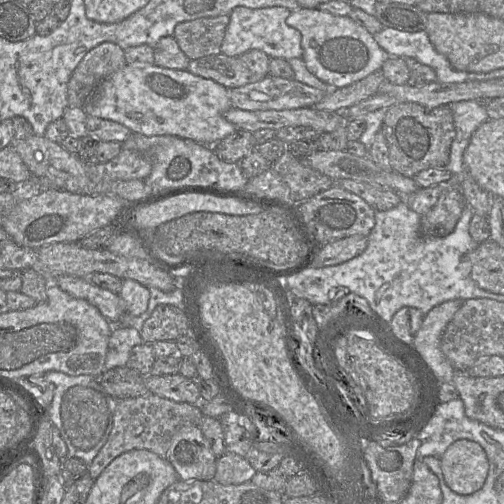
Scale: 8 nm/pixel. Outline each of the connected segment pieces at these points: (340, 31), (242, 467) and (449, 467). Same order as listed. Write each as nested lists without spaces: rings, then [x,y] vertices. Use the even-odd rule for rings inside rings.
[[[299,7],[297,10],[291,11],[291,14],[286,19],[286,23],[301,33],[302,59],[308,70],[331,89],[349,86],[373,72],[379,71],[388,57],[387,53],[376,42],[374,36],[349,16],[337,16],[318,8]]]
[[[225,453],[216,461],[214,480],[223,485],[235,485],[251,481],[256,470],[242,456]]]
[[[460,439],[441,456],[444,479],[451,490],[470,495],[485,484],[490,464],[485,450],[476,442]]]

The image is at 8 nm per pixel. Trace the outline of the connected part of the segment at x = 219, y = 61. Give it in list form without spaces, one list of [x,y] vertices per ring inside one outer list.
[[[222,52],[190,60],[187,70],[194,75],[214,80],[227,89],[254,83],[265,77],[250,71],[240,57],[227,56]]]

